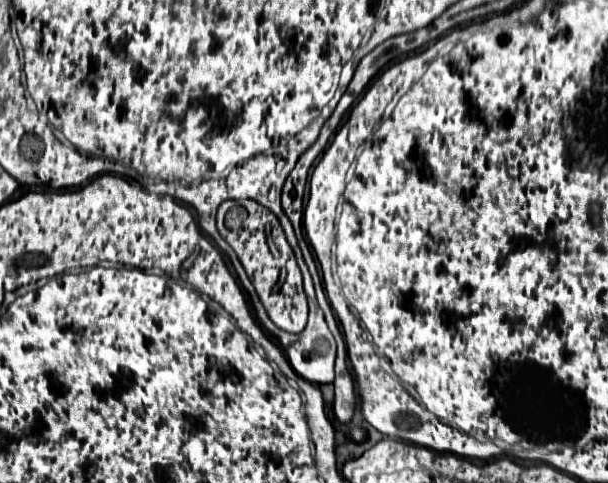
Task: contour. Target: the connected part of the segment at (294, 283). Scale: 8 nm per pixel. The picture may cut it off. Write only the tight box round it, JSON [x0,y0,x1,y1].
[263,259,307,334]

